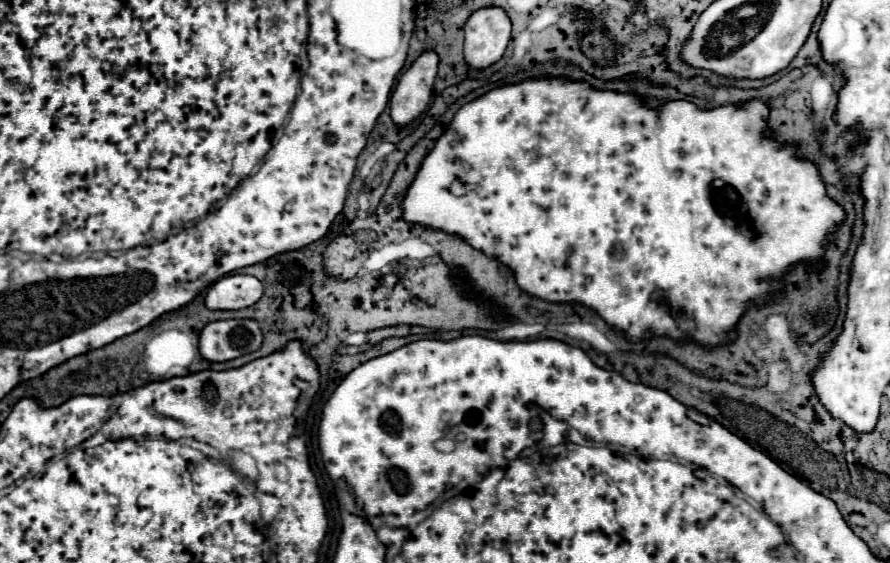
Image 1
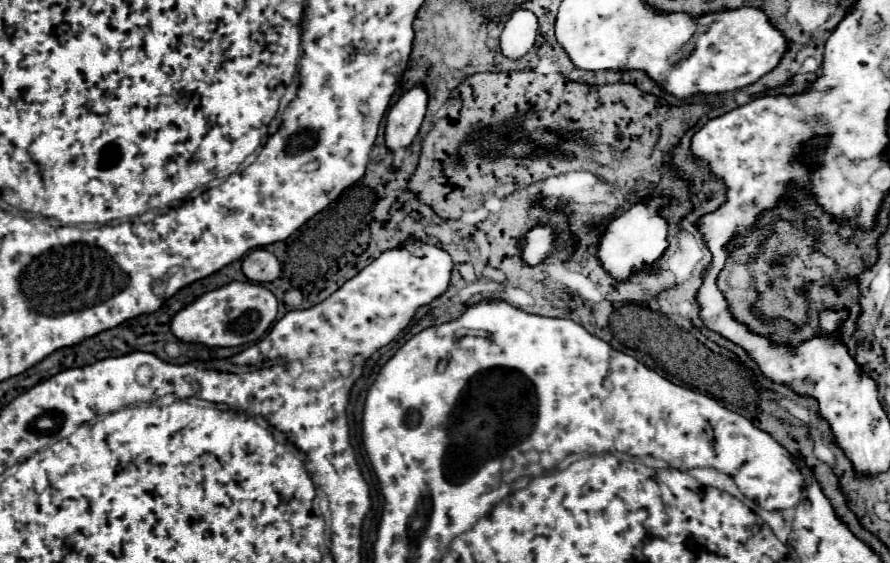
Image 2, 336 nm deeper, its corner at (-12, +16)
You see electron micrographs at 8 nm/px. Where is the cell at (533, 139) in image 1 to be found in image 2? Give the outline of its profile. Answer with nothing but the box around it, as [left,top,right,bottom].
[598,196,668,280]

